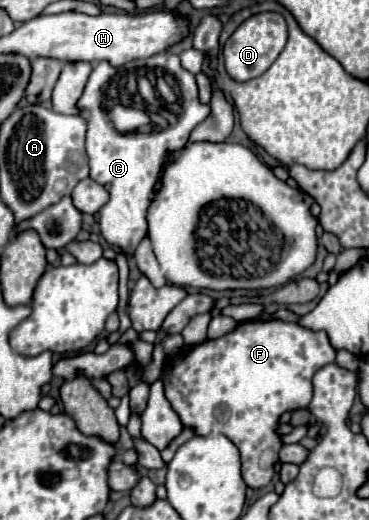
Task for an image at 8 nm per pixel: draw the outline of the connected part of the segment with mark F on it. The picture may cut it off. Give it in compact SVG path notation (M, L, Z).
M250 320L250 322L240 322L236 326L234 332L218 338L218 340L206 340L204 344L198 344L198 346L192 346L188 352L184 354L178 354L172 364L170 364L170 372L162 378L166 382L166 398L170 398L170 404L174 406L174 410L178 412L178 416L182 418L182 424L188 428L194 428L196 434L200 436L206 436L206 434L226 434L240 450L242 454L242 476L244 476L244 482L250 486L250 488L264 488L266 484L270 484L272 476L274 476L274 464L278 462L278 450L282 446L280 442L280 436L276 432L278 428L278 418L280 414L284 414L286 410L296 410L296 408L306 408L312 400L312 376L326 364L334 362L334 356L336 356L336 350L330 346L330 340L326 338L326 334L322 332L314 332L314 330L308 330L308 328L302 328L298 326L296 322L282 322L282 320L270 320L270 322L262 322L262 320Z

